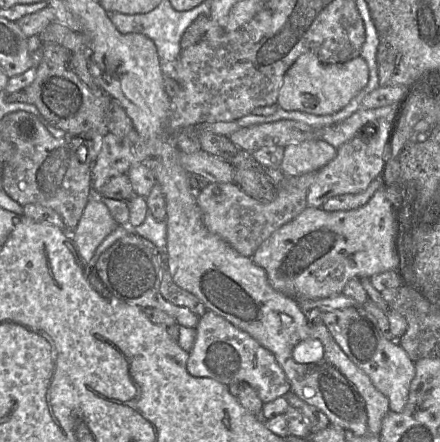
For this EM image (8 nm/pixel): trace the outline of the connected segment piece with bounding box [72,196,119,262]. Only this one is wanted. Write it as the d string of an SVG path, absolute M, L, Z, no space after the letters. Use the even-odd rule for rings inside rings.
M92 196L72 233L72 240L82 260L88 262L101 242L118 226L101 198Z

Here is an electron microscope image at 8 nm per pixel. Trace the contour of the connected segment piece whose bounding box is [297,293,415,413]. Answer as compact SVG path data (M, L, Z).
M342 293L322 299L298 299L297 303L308 321L322 323L328 328L345 354L369 376L373 385L388 398L390 411L402 412L408 400L410 383L415 376L414 362L410 360L397 341L387 340L383 336L375 318L365 310L364 305Z

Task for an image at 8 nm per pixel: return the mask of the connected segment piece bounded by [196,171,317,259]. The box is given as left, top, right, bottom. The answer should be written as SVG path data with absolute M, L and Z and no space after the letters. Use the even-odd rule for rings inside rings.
M317 171L291 176L277 184L277 196L269 203L262 203L246 194L235 182L208 183L196 195L202 219L209 231L216 234L239 254L253 256L258 247L281 226L298 216L307 207L307 194Z

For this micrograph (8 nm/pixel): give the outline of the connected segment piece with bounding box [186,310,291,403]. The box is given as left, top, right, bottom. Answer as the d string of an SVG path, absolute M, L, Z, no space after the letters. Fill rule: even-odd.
M207 310L199 317L195 330L195 341L186 365L190 375L208 377L227 386L246 382L256 390L263 403L271 402L291 391L290 382L274 355L222 316Z

